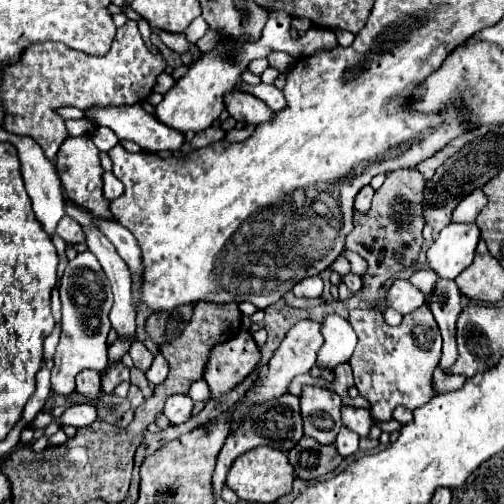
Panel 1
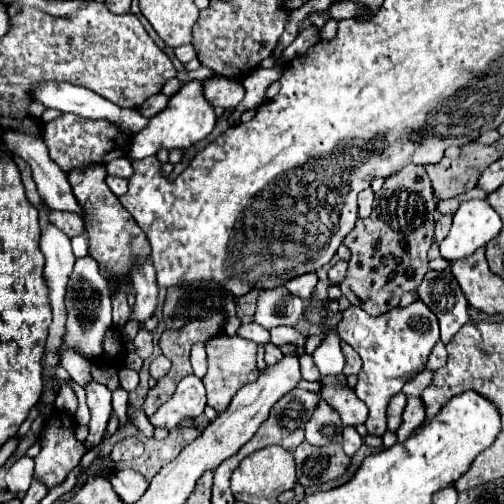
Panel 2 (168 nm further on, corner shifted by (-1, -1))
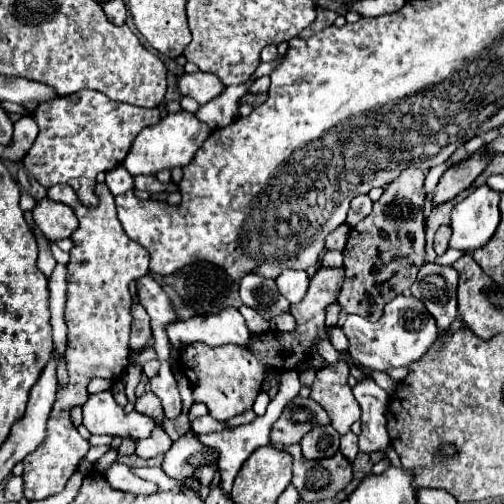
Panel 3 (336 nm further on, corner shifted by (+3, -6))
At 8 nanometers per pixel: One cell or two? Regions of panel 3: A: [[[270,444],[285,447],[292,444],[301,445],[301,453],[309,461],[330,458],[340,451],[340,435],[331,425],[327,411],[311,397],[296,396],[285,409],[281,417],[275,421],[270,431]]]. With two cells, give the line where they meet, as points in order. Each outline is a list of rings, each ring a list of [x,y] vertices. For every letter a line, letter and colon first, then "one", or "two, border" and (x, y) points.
A: two, border (330, 425), (313, 427), (299, 441), (300, 443)

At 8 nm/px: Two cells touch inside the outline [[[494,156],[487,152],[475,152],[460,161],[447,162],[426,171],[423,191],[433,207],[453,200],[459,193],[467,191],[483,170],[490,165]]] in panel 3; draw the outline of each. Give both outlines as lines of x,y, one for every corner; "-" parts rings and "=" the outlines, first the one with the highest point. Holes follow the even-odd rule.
475,152
453,164
440,177
435,191
429,196
433,207
440,206
453,200
459,193
467,191
474,184
483,170
490,165
494,156
487,152
=
449,159
443,164
433,166
433,168
431,169
427,169
425,181
423,183
423,191
425,192
426,196
429,197
435,191
435,188
439,183
440,177
443,176
443,174
445,174
445,170
449,170
449,168
451,168
453,164
457,164
457,161
452,161
452,159

